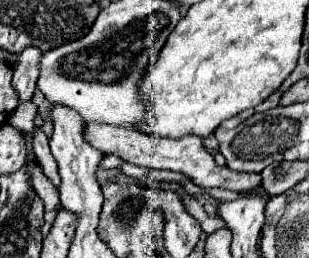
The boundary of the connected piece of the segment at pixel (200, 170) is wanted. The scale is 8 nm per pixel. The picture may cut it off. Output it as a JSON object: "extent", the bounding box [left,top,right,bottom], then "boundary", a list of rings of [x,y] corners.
{"extent":[83,121,261,191],"boundary":[[[85,121],[83,125],[83,135],[85,141],[89,145],[93,145],[95,149],[99,149],[103,155],[117,155],[119,159],[127,161],[127,163],[135,163],[135,165],[143,165],[149,169],[169,169],[169,171],[179,171],[187,177],[193,179],[195,185],[203,187],[203,189],[211,189],[211,187],[223,187],[223,189],[231,189],[231,191],[245,191],[245,189],[253,189],[253,187],[261,187],[261,175],[253,175],[253,173],[237,173],[231,171],[229,167],[219,167],[213,161],[213,155],[205,151],[205,147],[201,147],[201,139],[199,137],[183,137],[183,139],[157,139],[151,135],[145,135],[141,131],[135,129],[125,129],[125,127],[113,127],[113,125],[105,125],[105,123],[89,123]]]}

